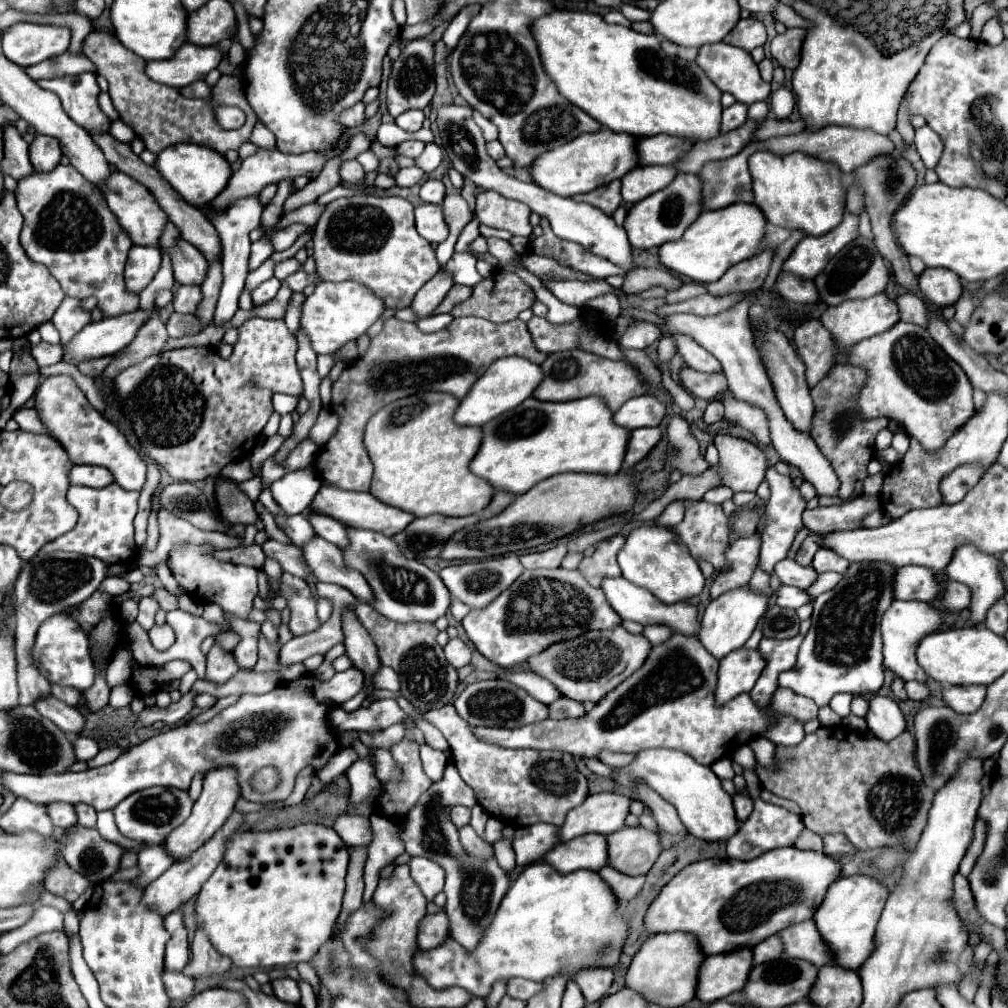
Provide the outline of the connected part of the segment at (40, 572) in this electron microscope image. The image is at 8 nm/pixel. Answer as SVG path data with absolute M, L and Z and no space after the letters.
M39 554L27 562L15 584L15 652L17 652L17 684L19 684L19 704L33 706L39 698L51 696L51 686L37 670L31 660L31 648L35 642L37 628L43 620L57 612L65 612L69 606L85 602L107 576L109 564L99 562L99 558L87 558L83 554Z

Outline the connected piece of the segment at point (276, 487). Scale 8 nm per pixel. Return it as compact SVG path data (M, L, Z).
M313 468L287 472L283 478L271 484L275 502L287 514L301 514L303 510L307 510L319 488L321 488L321 480Z

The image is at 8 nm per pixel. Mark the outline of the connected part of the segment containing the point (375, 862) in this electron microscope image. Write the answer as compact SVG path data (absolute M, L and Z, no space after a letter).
M373 814L371 816L371 830L373 830L373 840L369 844L369 856L365 862L365 894L363 900L371 900L377 880L379 880L379 870L387 866L395 856L403 854L403 840L399 838L401 830L387 818Z

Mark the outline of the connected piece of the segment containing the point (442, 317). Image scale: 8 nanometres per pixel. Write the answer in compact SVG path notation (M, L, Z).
M435 314L435 316L419 320L417 328L421 332L437 332L437 330L443 330L445 326L449 326L449 322L453 322L451 314Z

